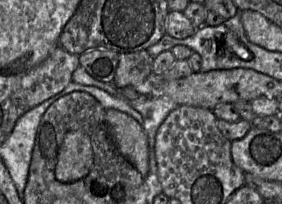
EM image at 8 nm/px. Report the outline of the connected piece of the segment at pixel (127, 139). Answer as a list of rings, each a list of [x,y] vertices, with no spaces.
[[[116,109],[105,110],[109,134],[119,152],[144,176],[149,172],[148,137],[136,119]]]

